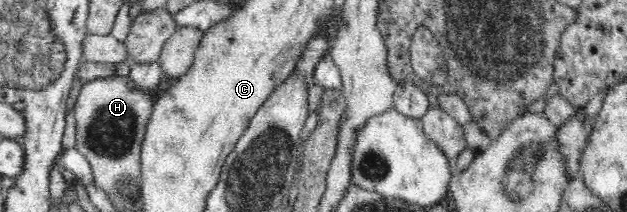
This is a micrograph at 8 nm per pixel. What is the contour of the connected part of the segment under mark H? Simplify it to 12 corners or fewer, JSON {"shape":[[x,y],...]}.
{"shape":[[128,77],[84,84],[75,148],[110,195],[141,176],[152,97]]}

